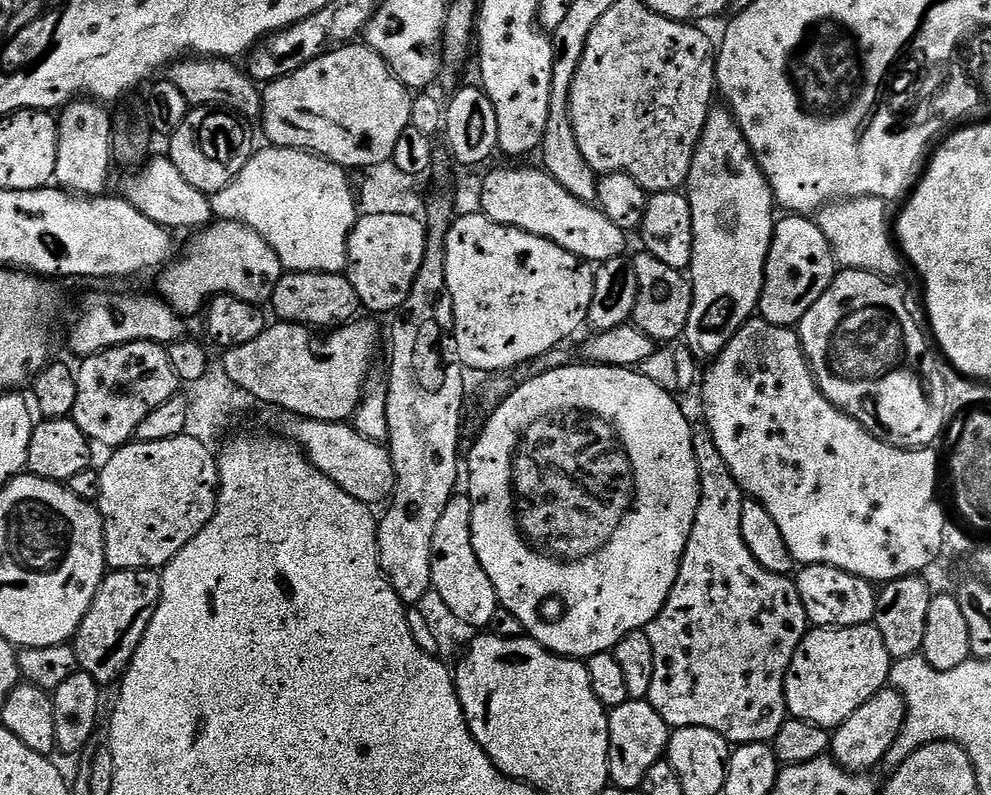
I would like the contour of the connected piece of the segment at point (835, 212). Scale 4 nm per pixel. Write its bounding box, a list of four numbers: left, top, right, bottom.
[820,196,902,278]

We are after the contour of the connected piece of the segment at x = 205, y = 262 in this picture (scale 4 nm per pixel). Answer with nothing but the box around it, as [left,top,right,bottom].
[159,220,286,318]

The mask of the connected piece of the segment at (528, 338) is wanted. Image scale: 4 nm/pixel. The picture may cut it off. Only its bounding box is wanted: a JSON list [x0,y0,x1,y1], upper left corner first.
[446,210,596,374]

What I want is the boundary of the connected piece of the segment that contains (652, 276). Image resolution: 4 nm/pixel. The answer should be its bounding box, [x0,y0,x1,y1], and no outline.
[631,251,691,341]

